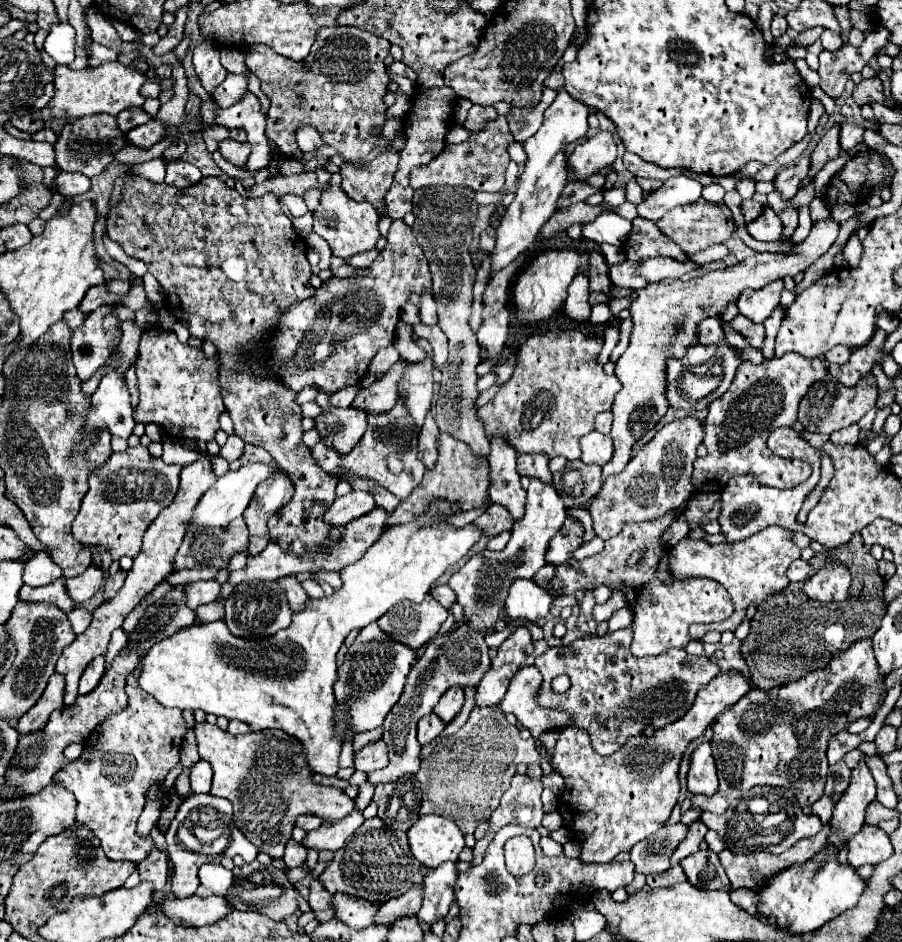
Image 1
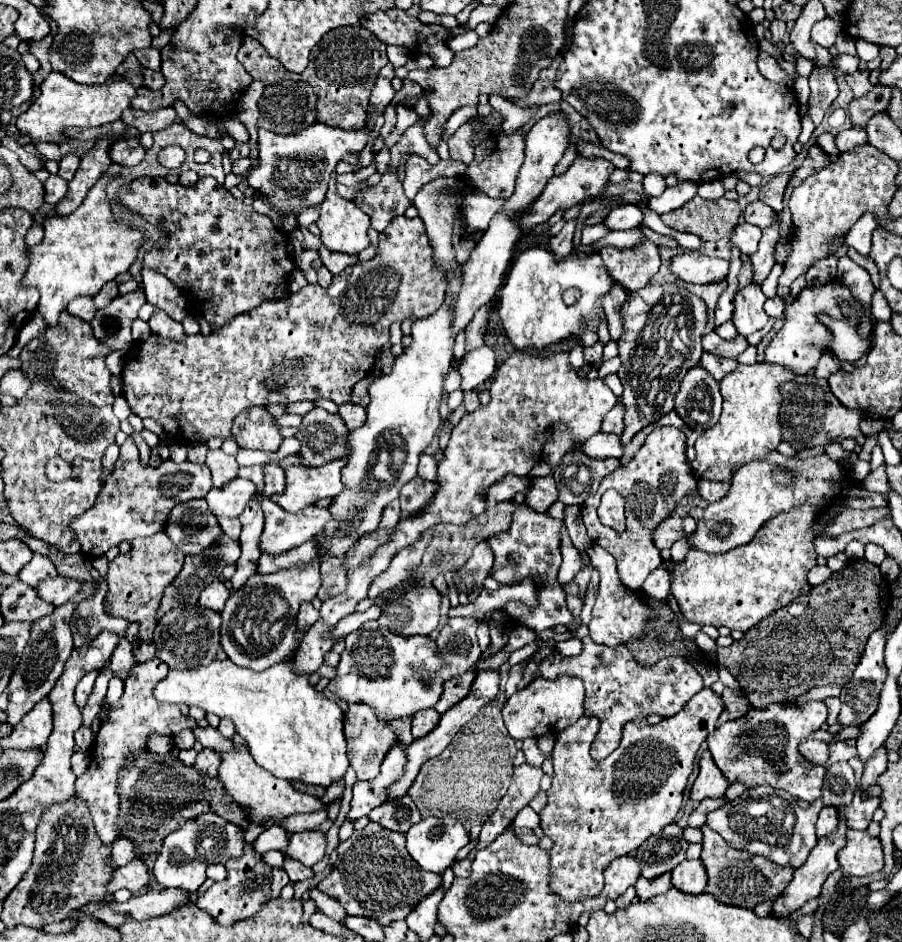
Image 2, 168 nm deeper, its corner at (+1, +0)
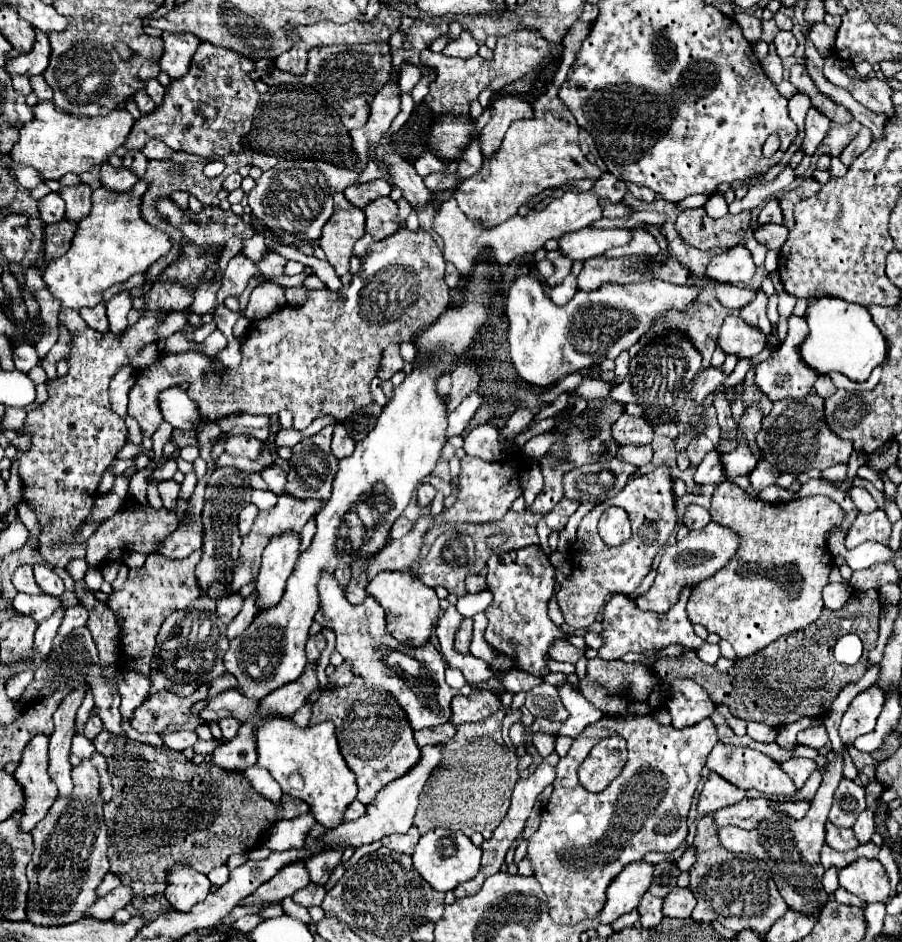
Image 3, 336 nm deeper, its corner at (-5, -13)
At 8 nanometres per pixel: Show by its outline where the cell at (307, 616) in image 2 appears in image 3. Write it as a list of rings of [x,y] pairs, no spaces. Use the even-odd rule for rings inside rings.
[[[319,633],[319,635],[315,635],[313,639],[309,639],[307,641],[307,661],[311,663],[311,661],[317,661],[319,659],[319,655],[321,655],[321,651],[325,649],[325,639],[323,639],[323,635]]]

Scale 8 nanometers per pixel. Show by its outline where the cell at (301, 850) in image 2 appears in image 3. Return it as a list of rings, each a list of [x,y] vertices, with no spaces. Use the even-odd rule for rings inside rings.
[[[291,863],[283,867],[271,881],[263,883],[255,893],[245,897],[239,905],[267,905],[279,903],[285,897],[291,897],[295,891],[309,885],[309,875],[303,863]]]

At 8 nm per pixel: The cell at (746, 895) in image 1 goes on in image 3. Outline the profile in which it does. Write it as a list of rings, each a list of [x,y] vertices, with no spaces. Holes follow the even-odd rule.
[[[685,887],[685,889],[671,889],[671,893],[663,899],[663,915],[665,917],[679,917],[685,919],[691,915],[695,907],[695,895]]]

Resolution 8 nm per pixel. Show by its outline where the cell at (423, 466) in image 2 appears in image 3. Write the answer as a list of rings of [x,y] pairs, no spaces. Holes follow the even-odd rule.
[[[425,483],[425,485],[421,485],[419,489],[417,489],[417,505],[419,507],[429,507],[431,505],[431,501],[433,501],[433,497],[435,497],[435,487],[433,485],[429,485],[429,483]]]

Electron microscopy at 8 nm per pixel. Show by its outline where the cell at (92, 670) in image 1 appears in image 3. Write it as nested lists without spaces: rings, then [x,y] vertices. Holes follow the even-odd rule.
[[[91,717],[89,721],[87,721],[87,725],[85,725],[85,737],[89,739],[89,741],[95,741],[95,737],[99,735],[103,731],[103,723],[101,723],[101,719],[99,717]]]

